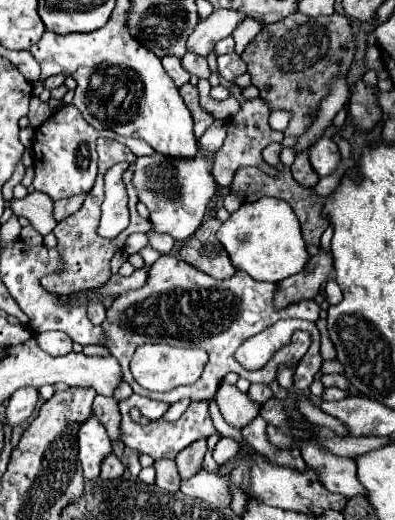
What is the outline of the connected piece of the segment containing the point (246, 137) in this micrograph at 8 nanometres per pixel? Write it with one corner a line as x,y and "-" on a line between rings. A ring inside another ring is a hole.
256,98
256,100
244,100
240,104
240,112
234,114
230,120
228,120
228,134
226,134
226,140
222,144
222,148
214,154
214,178
216,178
216,184
220,188
228,188
232,184
232,178
236,174
238,168
242,166
260,166
264,172
270,172
270,166
264,162
262,158
262,150
270,144
270,142
282,142
284,134
282,132
274,132
270,126
268,126
268,116
270,116
270,110
268,110
268,104
262,100
262,98

